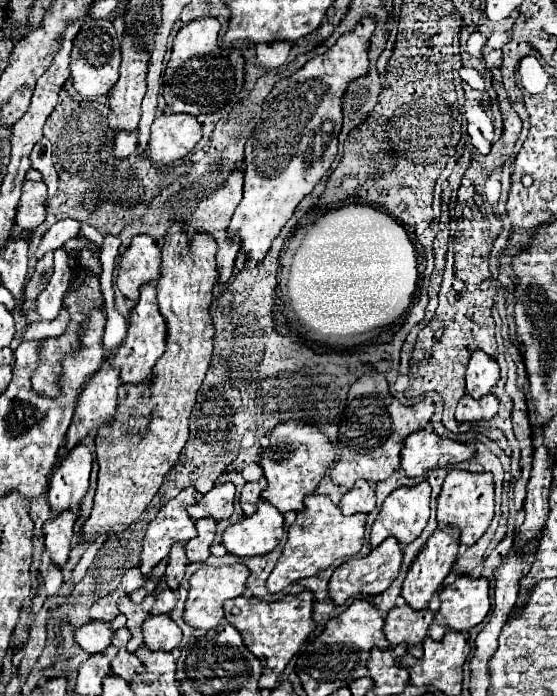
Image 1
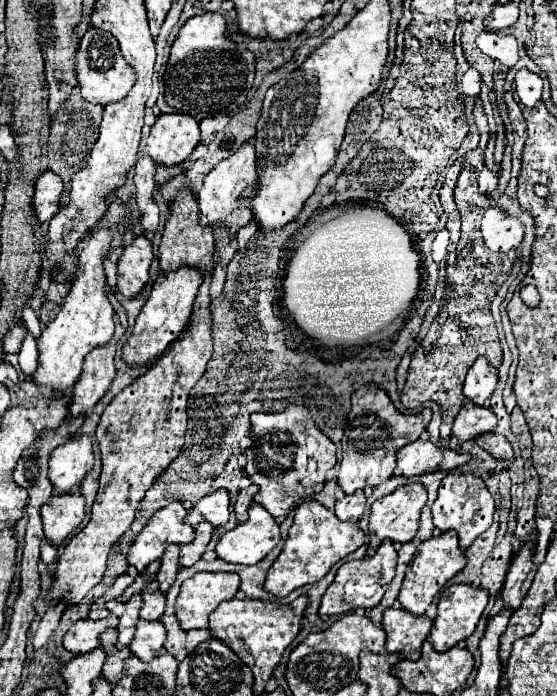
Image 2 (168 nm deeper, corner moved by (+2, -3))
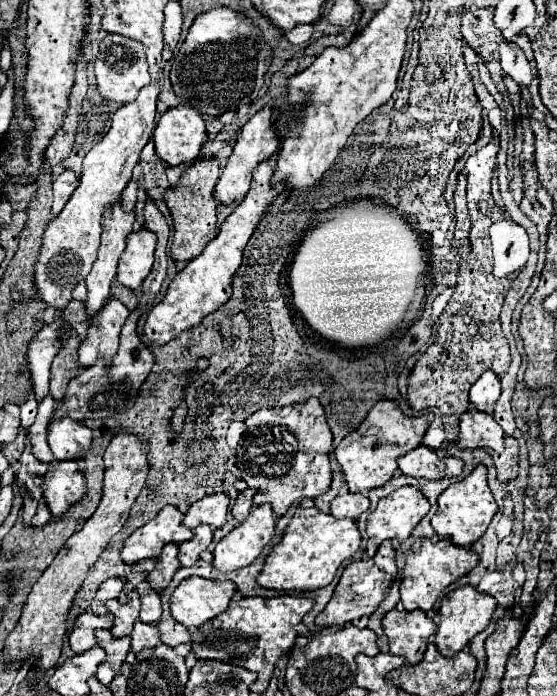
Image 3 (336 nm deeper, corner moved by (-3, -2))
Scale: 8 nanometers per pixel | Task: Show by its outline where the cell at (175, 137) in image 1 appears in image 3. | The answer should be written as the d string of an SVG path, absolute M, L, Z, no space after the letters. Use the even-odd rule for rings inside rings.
M188 105L168 109L156 123L154 147L168 165L192 163L204 145L206 129L198 111Z

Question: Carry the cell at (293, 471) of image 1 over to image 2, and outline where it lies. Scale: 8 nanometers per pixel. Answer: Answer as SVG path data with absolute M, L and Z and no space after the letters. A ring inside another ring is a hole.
M287 404L279 414L251 414L251 432L249 438L253 444L245 450L247 464L245 474L251 478L253 484L259 486L259 492L253 496L253 504L263 506L273 518L283 518L289 510L293 510L301 500L307 500L323 490L327 480L327 472L335 466L335 444L315 426L307 406L301 404Z

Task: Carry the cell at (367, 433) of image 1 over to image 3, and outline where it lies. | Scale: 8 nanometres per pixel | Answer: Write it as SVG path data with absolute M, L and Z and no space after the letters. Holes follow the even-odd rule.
M388 399L378 401L368 411L360 427L352 431L348 437L344 437L342 443L334 449L334 455L344 471L350 491L368 493L368 489L380 487L386 481L390 481L394 477L394 471L398 469L398 457L420 445L432 419L434 419L434 413L424 413L420 417L408 417L398 409L394 401L388 401Z

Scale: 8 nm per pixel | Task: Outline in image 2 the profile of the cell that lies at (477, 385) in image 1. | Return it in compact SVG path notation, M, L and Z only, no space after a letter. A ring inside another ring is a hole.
M481 358L471 366L463 384L463 394L477 406L485 406L495 386L497 386L497 370L491 368L491 364L487 364L487 360Z

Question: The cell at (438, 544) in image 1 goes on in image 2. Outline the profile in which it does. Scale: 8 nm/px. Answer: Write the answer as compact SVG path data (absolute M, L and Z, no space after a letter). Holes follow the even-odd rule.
M443 532L439 536L433 536L429 540L423 540L417 548L415 560L407 566L403 586L399 590L399 602L401 606L411 614L425 614L427 606L433 602L433 598L439 594L439 590L467 564L465 554L461 552L457 544L455 532Z

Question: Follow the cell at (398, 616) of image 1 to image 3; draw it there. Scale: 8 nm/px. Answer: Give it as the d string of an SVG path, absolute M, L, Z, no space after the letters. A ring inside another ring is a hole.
M392 609L382 619L388 637L390 653L402 655L410 663L418 663L436 633L436 623L424 611L398 611Z

